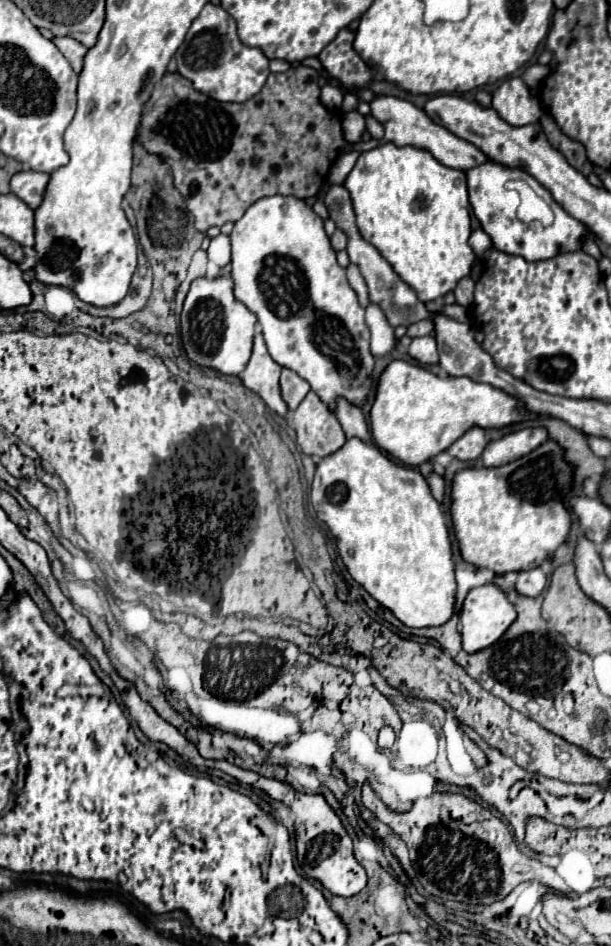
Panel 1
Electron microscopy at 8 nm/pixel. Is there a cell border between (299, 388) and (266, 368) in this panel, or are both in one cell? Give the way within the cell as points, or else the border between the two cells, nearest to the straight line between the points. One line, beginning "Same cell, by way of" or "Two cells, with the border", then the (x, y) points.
Two cells, with the border (282, 368), (280, 374), (280, 392), (283, 401), (287, 404), (288, 407)

